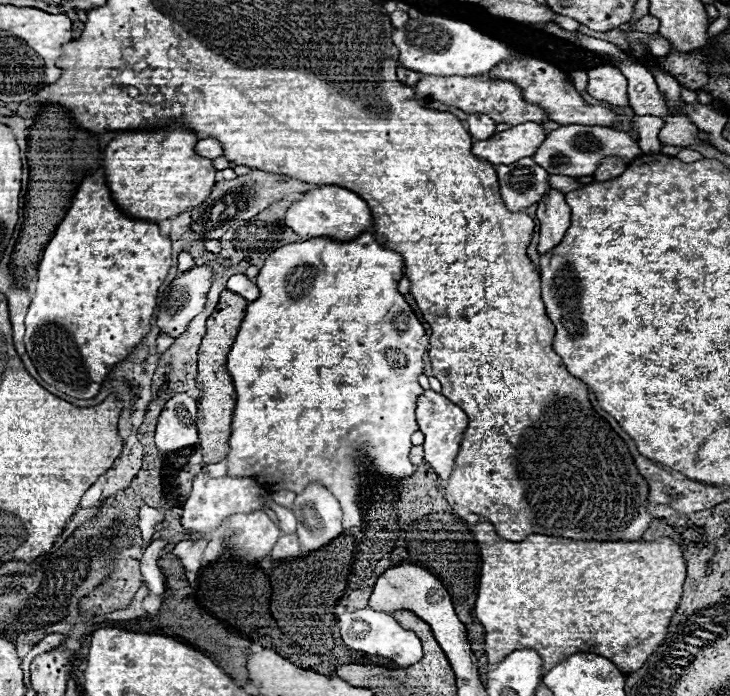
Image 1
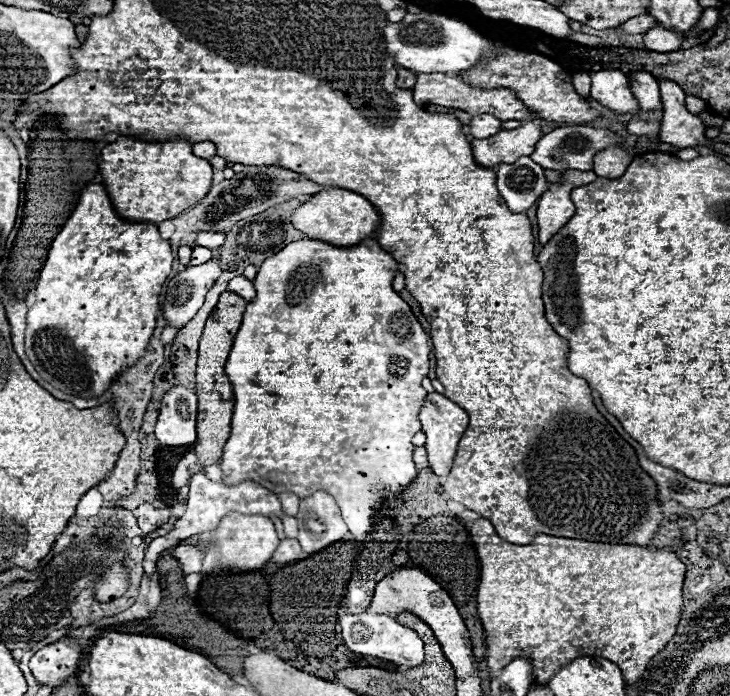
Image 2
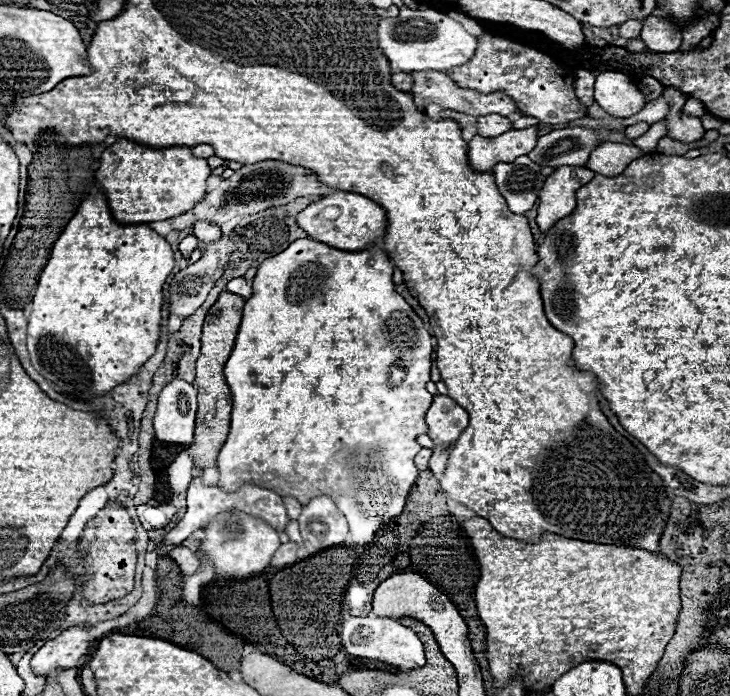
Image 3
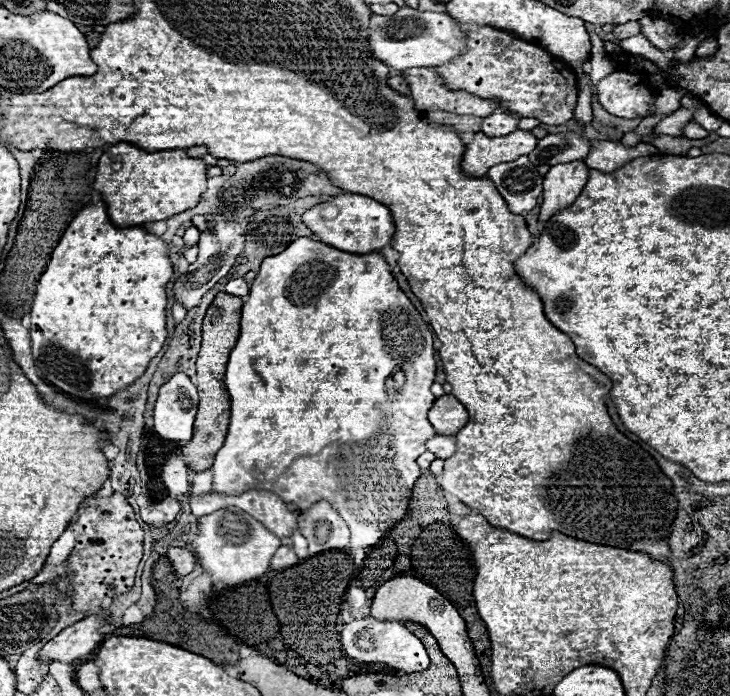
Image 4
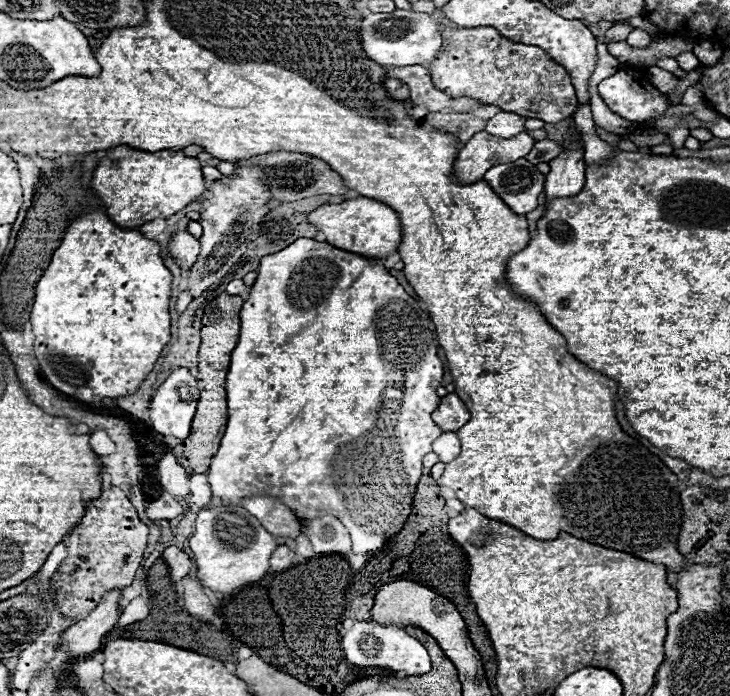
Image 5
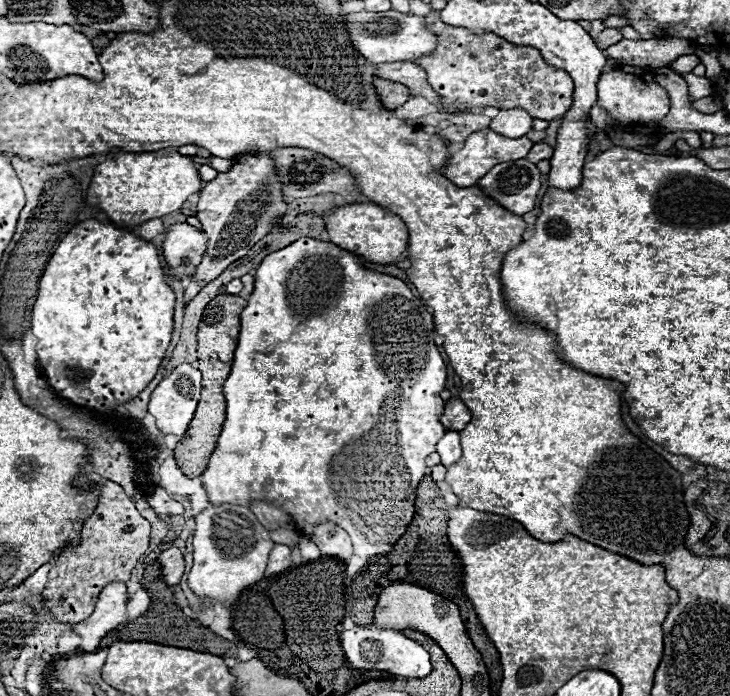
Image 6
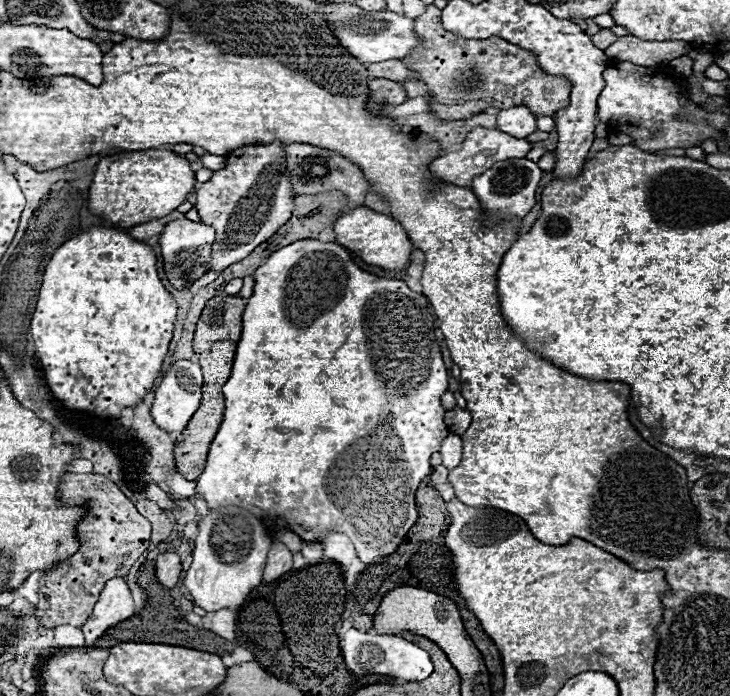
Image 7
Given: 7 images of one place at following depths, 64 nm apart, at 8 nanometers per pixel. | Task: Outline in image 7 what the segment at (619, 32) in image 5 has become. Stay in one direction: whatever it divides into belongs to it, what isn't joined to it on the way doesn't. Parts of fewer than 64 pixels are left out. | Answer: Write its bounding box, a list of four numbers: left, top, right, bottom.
[592,28,616,50]

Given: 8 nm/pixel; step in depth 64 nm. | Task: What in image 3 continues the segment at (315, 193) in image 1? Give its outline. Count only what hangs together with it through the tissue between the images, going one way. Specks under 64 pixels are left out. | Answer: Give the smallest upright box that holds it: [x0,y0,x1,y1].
[296,192,388,252]

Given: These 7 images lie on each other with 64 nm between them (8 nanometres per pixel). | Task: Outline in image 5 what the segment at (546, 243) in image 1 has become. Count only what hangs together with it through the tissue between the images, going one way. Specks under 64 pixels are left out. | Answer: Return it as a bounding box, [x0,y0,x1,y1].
[546,134,584,198]

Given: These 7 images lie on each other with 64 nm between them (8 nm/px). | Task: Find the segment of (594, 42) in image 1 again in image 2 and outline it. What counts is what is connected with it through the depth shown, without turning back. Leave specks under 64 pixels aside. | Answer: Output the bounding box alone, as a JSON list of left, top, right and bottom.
[630,72,660,110]

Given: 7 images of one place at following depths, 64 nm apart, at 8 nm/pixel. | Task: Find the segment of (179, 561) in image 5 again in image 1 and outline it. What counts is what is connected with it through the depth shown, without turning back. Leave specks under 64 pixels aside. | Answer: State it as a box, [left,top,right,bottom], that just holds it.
[174,540,206,572]

